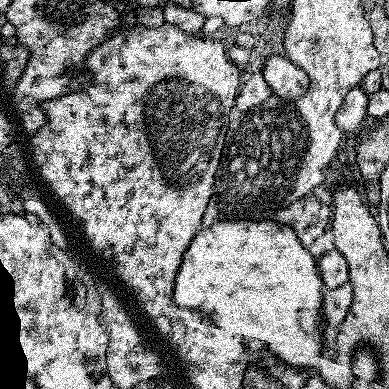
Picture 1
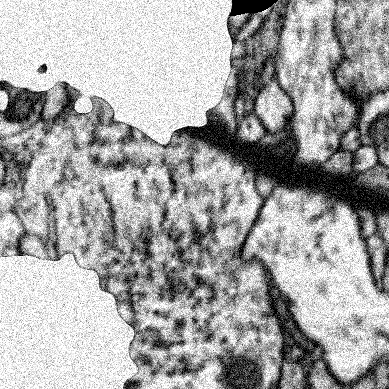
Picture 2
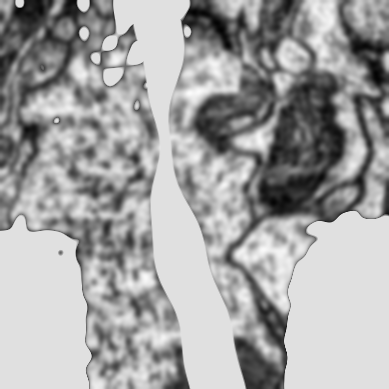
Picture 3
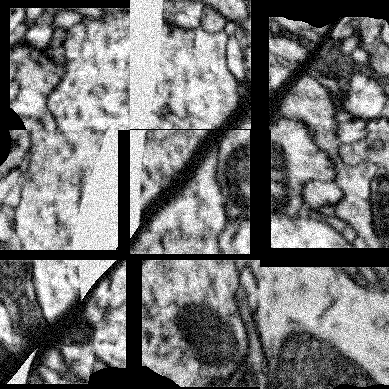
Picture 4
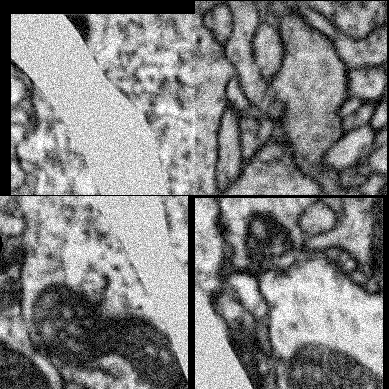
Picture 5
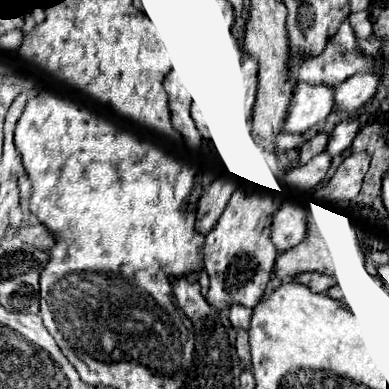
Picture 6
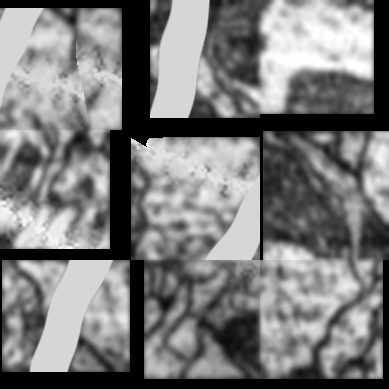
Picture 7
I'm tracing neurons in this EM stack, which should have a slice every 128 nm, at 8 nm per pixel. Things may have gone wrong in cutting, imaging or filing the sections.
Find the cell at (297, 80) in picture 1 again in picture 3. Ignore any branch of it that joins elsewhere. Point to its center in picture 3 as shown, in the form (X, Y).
(291, 57)

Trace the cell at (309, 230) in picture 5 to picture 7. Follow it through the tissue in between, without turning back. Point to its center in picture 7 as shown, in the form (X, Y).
(185, 340)

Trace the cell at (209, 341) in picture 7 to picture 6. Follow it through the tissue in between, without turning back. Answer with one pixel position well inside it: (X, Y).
(319, 252)

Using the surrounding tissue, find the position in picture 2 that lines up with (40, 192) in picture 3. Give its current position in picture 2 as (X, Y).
(62, 142)

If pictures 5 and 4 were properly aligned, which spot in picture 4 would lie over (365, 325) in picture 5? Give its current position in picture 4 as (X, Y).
(359, 315)

